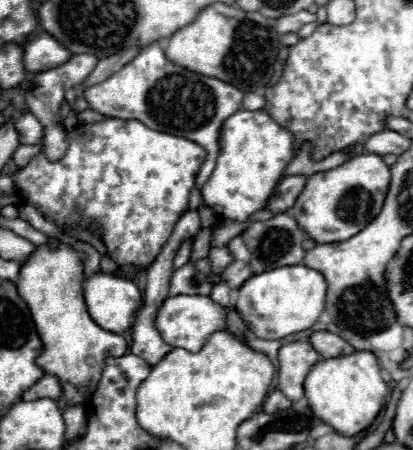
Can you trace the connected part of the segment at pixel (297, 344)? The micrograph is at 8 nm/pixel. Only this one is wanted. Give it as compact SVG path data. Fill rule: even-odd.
M292 341L282 345L278 367L278 389L290 399L298 401L304 397L304 379L310 367L320 359L308 341Z

